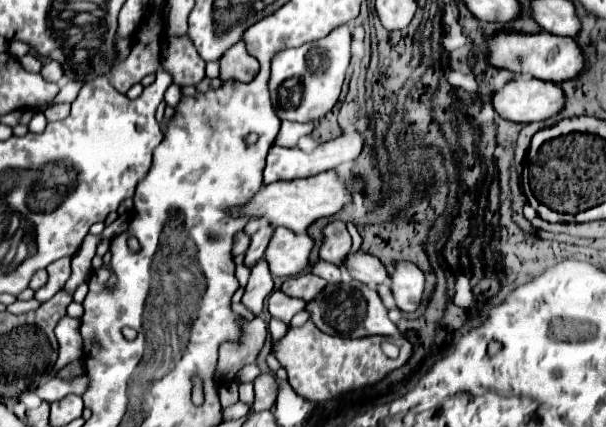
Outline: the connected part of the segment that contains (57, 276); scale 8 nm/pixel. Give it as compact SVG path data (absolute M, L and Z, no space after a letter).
M57 259L57 263L51 263L47 267L47 273L49 273L49 281L39 291L35 291L35 299L41 303L49 301L57 291L63 289L63 285L71 275L71 259Z

